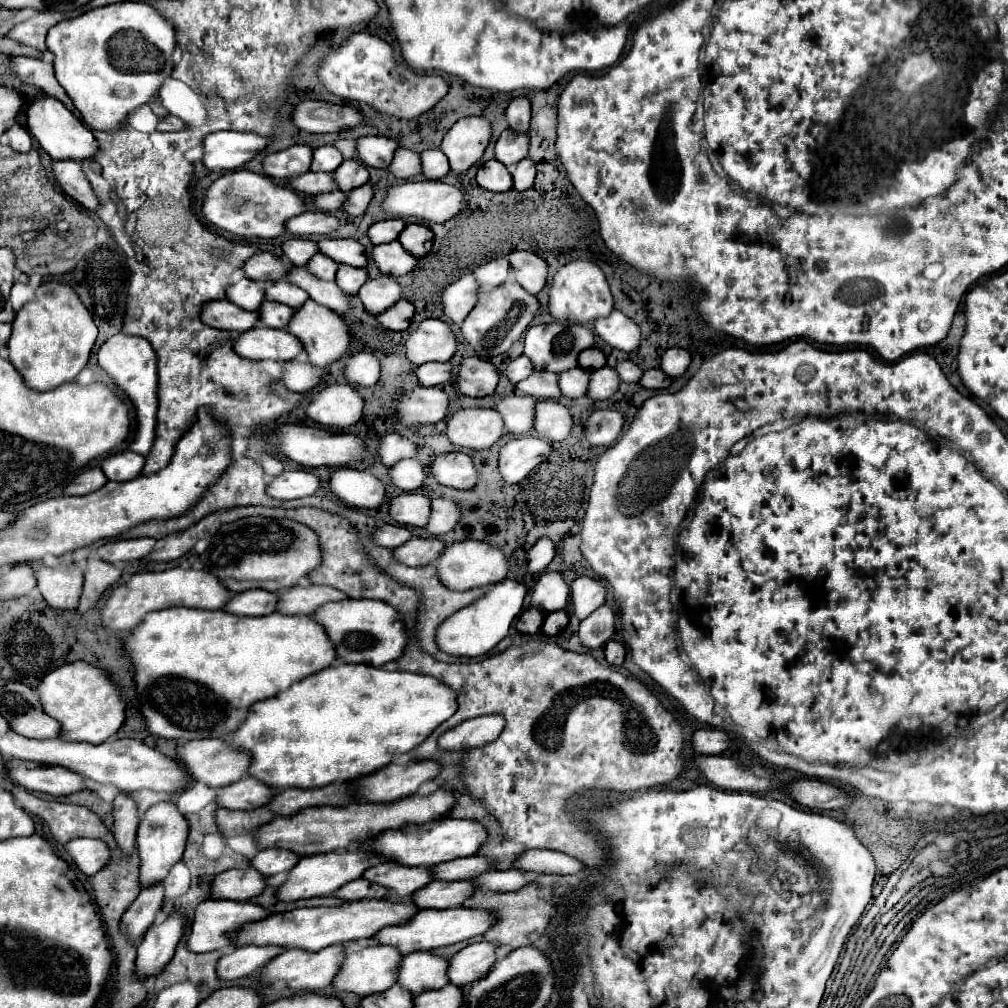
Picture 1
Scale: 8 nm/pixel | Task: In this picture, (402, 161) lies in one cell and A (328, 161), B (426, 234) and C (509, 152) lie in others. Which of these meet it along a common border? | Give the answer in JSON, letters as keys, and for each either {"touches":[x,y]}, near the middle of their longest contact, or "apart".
{"A":"apart","B":"apart","C":"apart"}

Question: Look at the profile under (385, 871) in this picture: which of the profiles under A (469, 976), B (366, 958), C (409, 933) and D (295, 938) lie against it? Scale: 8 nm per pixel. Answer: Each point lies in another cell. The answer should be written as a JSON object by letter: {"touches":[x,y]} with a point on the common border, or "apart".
{"A":"apart","B":"apart","C":"apart","D":{"touches":[400,897]}}

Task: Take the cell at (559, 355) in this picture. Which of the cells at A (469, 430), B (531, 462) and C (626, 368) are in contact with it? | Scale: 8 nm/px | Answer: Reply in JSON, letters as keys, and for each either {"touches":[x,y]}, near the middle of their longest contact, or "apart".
{"A":"apart","B":"apart","C":"apart"}

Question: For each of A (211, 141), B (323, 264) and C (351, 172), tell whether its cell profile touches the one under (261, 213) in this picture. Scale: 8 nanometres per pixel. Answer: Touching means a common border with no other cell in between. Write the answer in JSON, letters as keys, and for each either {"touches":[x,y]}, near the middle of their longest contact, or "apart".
{"A":{"touches":[234,169]},"B":"apart","C":"apart"}

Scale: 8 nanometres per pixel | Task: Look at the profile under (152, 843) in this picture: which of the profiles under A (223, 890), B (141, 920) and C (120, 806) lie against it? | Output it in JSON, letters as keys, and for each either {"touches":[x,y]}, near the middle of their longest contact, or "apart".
{"A":"apart","B":{"touches":[152,883]},"C":{"touches":[136,833]}}

